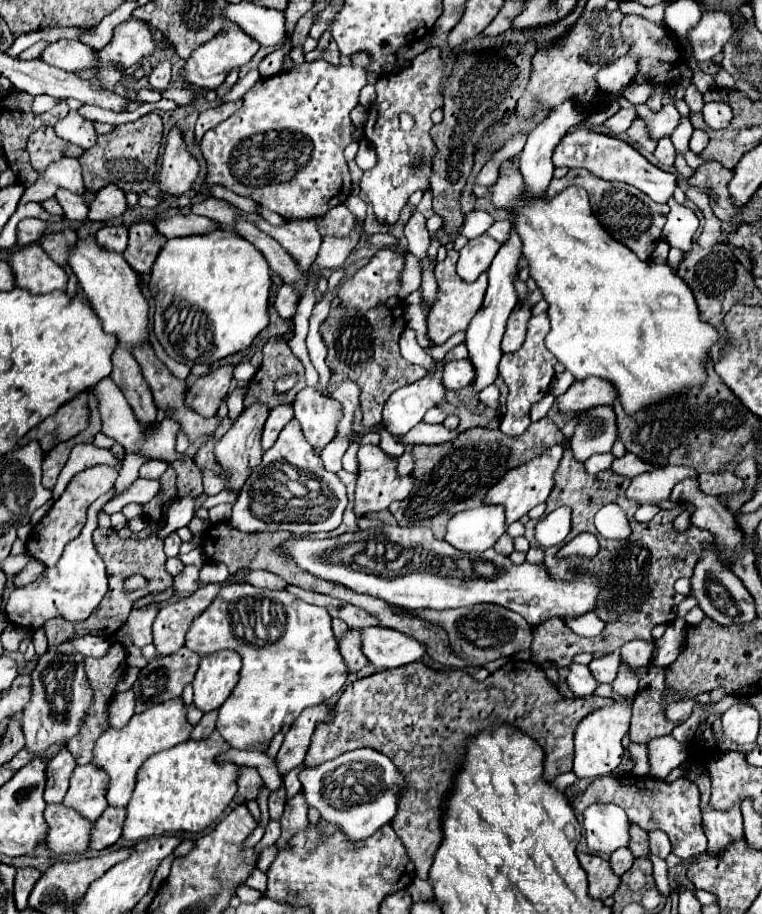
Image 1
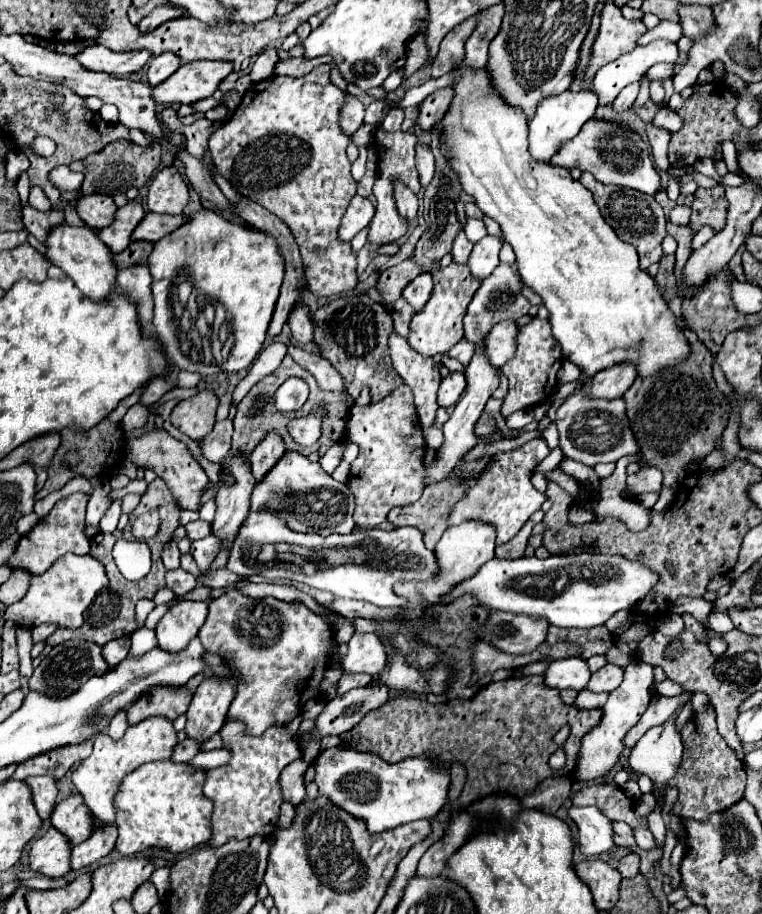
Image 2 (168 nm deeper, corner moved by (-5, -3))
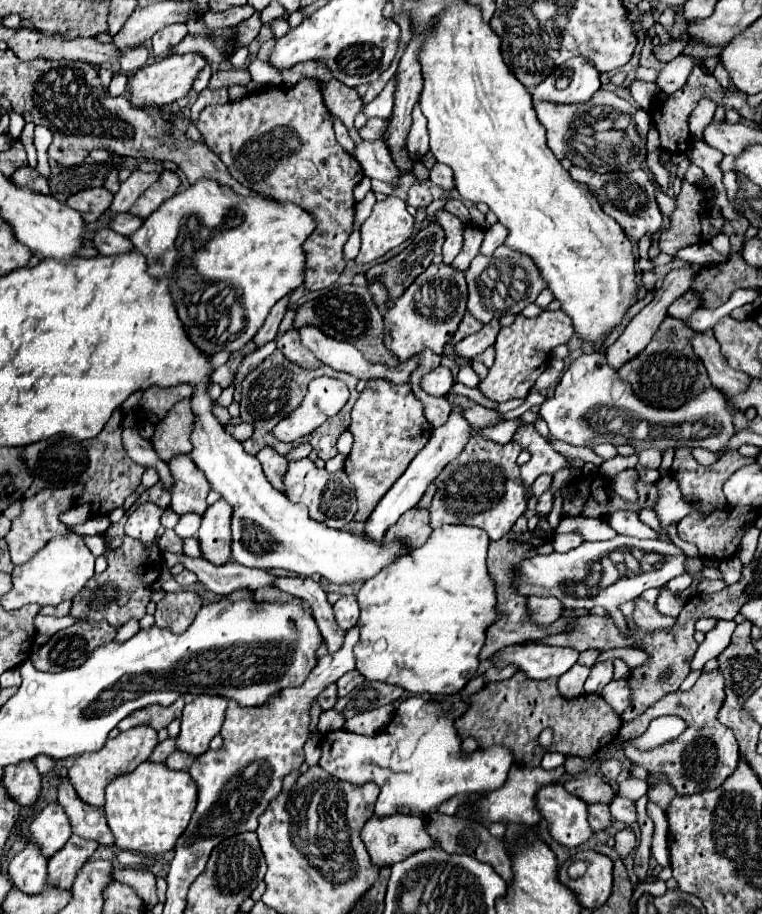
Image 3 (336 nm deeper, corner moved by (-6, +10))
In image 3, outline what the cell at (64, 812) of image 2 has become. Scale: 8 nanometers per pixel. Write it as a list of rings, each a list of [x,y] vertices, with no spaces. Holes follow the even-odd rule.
[[[59,802],[47,804],[41,814],[35,816],[29,828],[31,840],[43,850],[45,856],[53,856],[57,850],[61,850],[71,834],[71,822]]]

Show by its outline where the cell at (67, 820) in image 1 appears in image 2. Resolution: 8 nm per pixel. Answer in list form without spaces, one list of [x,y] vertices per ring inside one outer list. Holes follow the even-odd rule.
[[[48,829],[46,835],[32,845],[28,853],[28,867],[46,877],[62,877],[70,871],[70,851],[72,847],[68,847],[64,835]]]

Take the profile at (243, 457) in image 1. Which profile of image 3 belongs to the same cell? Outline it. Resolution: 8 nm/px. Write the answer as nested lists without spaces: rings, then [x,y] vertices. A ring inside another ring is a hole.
[[[219,498],[203,514],[197,538],[201,542],[203,558],[213,564],[225,564],[231,556],[231,528],[229,528],[231,514],[233,508],[227,506],[225,498]]]

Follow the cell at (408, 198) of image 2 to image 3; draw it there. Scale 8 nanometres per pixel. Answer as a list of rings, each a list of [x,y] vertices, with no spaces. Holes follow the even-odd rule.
[[[363,140],[361,144],[355,146],[353,156],[357,158],[363,172],[369,178],[383,180],[383,182],[391,184],[393,188],[399,184],[401,170],[397,170],[393,158],[389,158],[389,148],[385,146],[383,140],[377,140],[377,142]]]

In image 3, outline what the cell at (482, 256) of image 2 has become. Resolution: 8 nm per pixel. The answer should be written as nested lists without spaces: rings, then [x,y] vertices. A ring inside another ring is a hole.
[[[497,222],[497,224],[493,224],[493,226],[489,226],[487,230],[485,230],[485,238],[483,238],[483,244],[481,244],[481,254],[483,256],[493,256],[493,252],[495,252],[495,248],[497,246],[501,246],[503,242],[505,242],[505,238],[507,238],[507,228],[501,224],[501,222]]]

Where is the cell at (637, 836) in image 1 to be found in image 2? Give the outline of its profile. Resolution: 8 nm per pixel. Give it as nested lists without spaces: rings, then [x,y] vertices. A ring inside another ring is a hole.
[[[620,821],[612,823],[612,831],[614,831],[614,843],[616,847],[634,847],[634,839],[632,839],[632,827]]]

